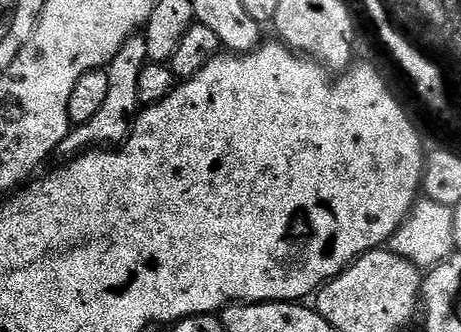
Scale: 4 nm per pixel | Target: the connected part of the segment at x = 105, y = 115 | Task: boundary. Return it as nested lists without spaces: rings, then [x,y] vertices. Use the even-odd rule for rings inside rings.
[[[136,33],[117,49],[117,57],[108,63],[105,70],[109,77],[109,94],[101,105],[101,110],[89,121],[78,124],[74,129],[68,130],[65,141],[61,141],[58,154],[63,157],[74,157],[84,151],[103,149],[108,145],[119,145],[131,134],[131,125],[135,116],[141,110],[141,104],[137,97],[137,81],[141,78],[141,69],[149,62],[147,54],[149,45],[142,33]]]

